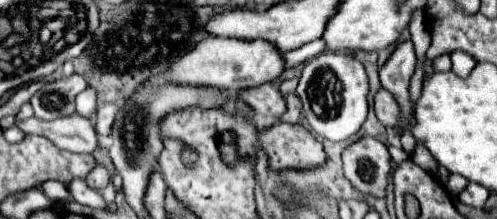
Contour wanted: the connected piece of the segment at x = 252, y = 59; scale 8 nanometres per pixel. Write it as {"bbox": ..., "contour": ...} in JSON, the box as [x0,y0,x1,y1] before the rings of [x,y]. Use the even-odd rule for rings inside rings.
{"bbox":[167,36,285,92],"contour":[[[209,36],[201,40],[191,52],[179,58],[167,72],[169,82],[191,84],[191,86],[213,86],[229,92],[243,88],[253,88],[265,82],[277,80],[285,70],[285,60],[279,48],[267,40],[239,40],[239,38],[221,38]]]}

